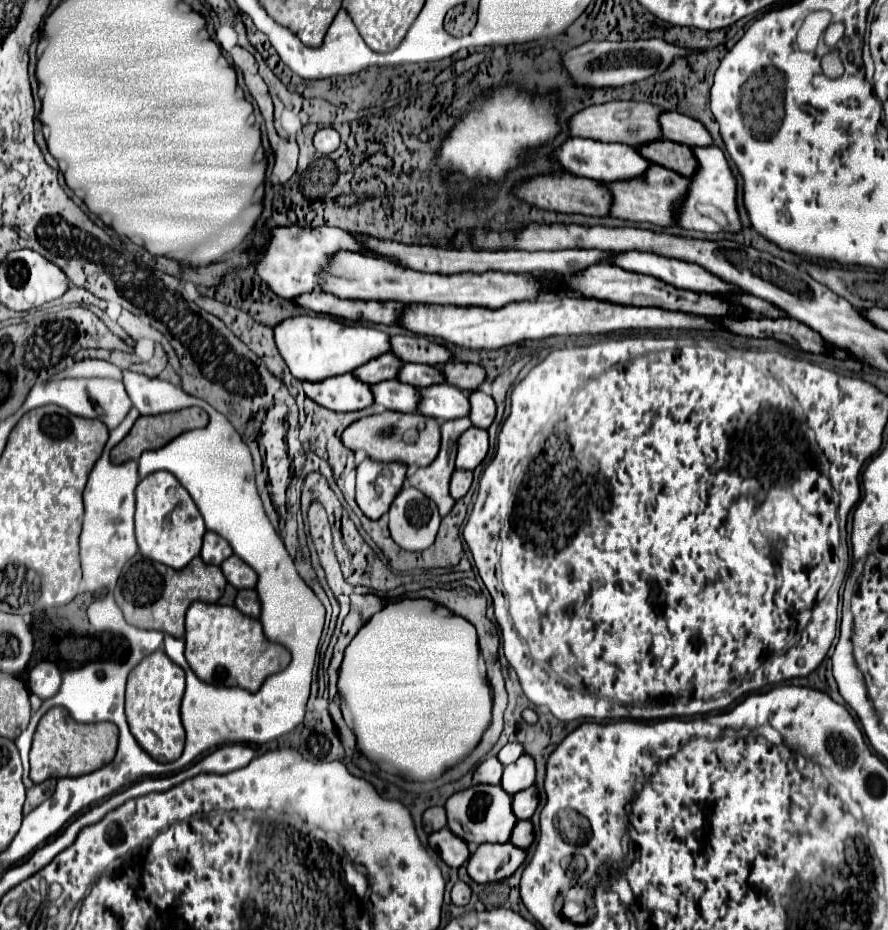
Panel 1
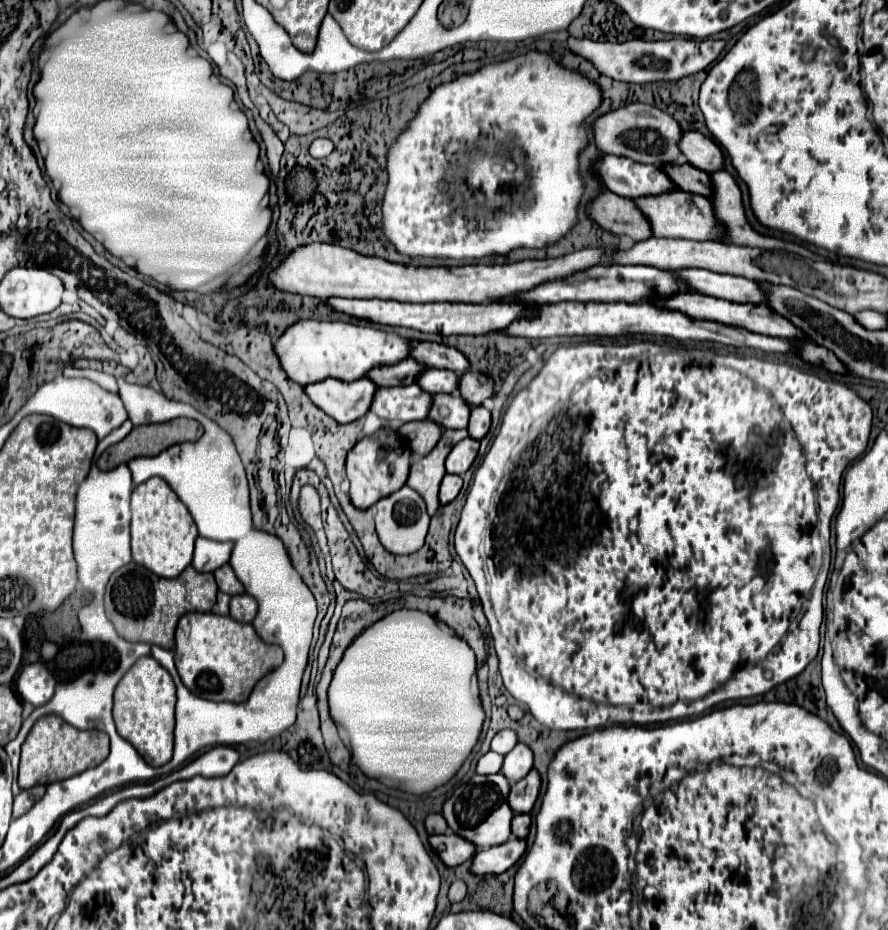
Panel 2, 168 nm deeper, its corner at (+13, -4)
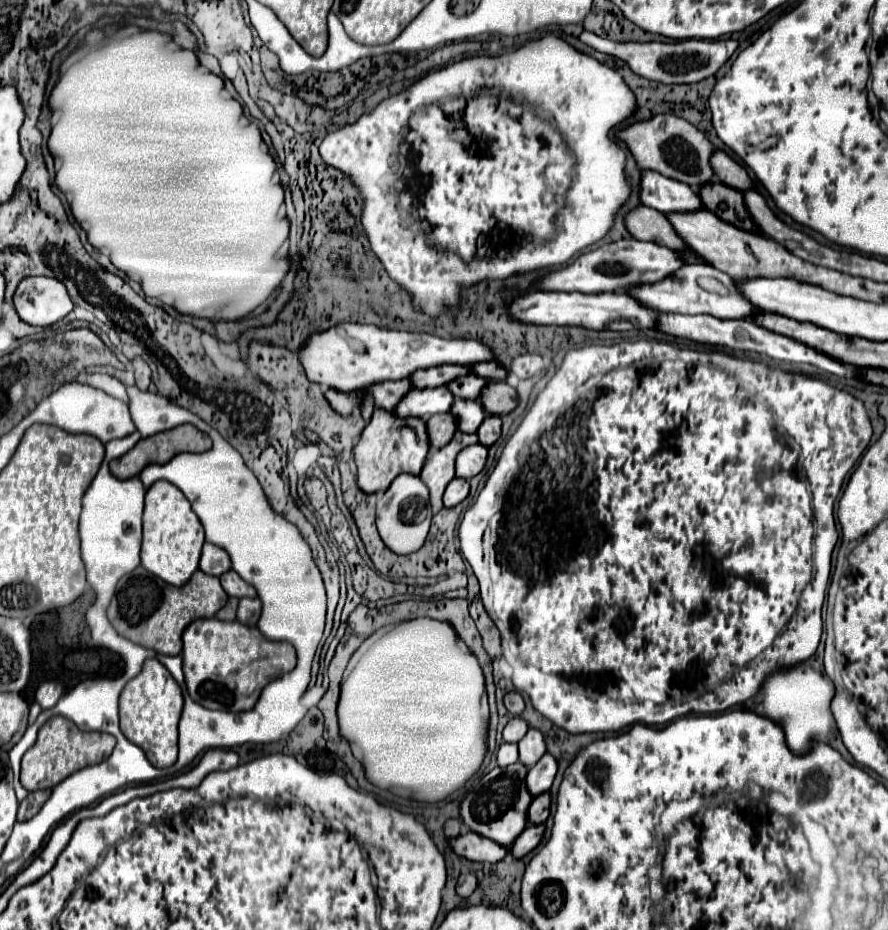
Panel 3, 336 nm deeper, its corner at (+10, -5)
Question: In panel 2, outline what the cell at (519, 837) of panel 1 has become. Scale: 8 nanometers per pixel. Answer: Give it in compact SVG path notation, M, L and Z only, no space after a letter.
M516 814L512 818L512 834L516 838L526 838L528 836L528 828L530 828L530 814Z

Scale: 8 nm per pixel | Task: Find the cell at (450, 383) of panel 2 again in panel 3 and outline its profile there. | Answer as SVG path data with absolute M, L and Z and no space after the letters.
M467 375L461 379L451 381L451 385L447 385L451 389L451 393L455 393L457 399L479 399L481 389L487 385L487 379L477 377L477 375Z

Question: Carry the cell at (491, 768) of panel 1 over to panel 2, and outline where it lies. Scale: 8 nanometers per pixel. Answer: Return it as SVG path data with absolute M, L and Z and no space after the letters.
M486 752L478 764L476 764L476 774L482 774L482 776L490 776L490 774L496 774L500 772L500 764L502 764L504 756L496 754L496 752Z

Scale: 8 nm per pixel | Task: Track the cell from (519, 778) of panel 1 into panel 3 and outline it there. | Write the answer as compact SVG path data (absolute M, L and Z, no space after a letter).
M529 729L529 733L517 743L519 745L519 759L523 761L523 765L533 767L543 757L543 753L547 751L543 743L545 743L543 733L539 729Z

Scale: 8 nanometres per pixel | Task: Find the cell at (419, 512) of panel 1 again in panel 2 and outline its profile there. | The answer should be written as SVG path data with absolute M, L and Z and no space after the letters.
M402 486L398 492L382 498L380 502L374 504L376 512L376 532L382 542L382 546L392 552L392 554L414 554L426 538L430 518L426 514L426 504L424 500L408 486Z

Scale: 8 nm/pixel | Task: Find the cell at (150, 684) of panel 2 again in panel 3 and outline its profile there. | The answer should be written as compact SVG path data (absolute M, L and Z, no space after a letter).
M147 659L141 673L121 691L119 713L123 735L141 747L153 767L171 767L177 761L177 723L183 709L183 695L171 673L157 661Z

